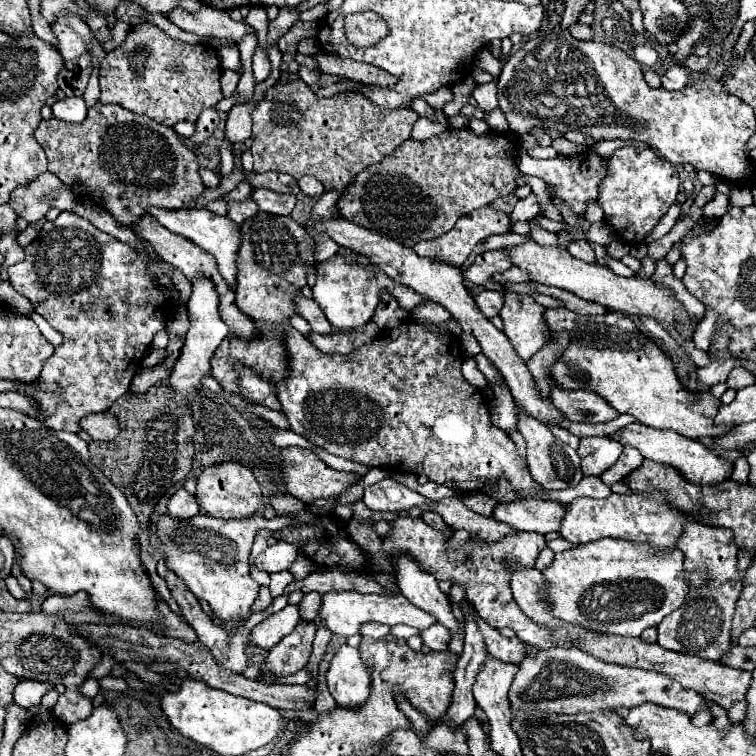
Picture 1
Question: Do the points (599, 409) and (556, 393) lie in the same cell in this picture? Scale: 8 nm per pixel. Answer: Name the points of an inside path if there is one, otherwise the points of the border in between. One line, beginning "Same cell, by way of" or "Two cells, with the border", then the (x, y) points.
Same cell, by way of (577, 404)

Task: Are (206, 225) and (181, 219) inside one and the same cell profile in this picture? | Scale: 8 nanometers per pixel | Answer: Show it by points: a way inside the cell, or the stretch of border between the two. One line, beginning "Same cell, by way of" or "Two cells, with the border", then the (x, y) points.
Same cell, by way of (193, 225)

